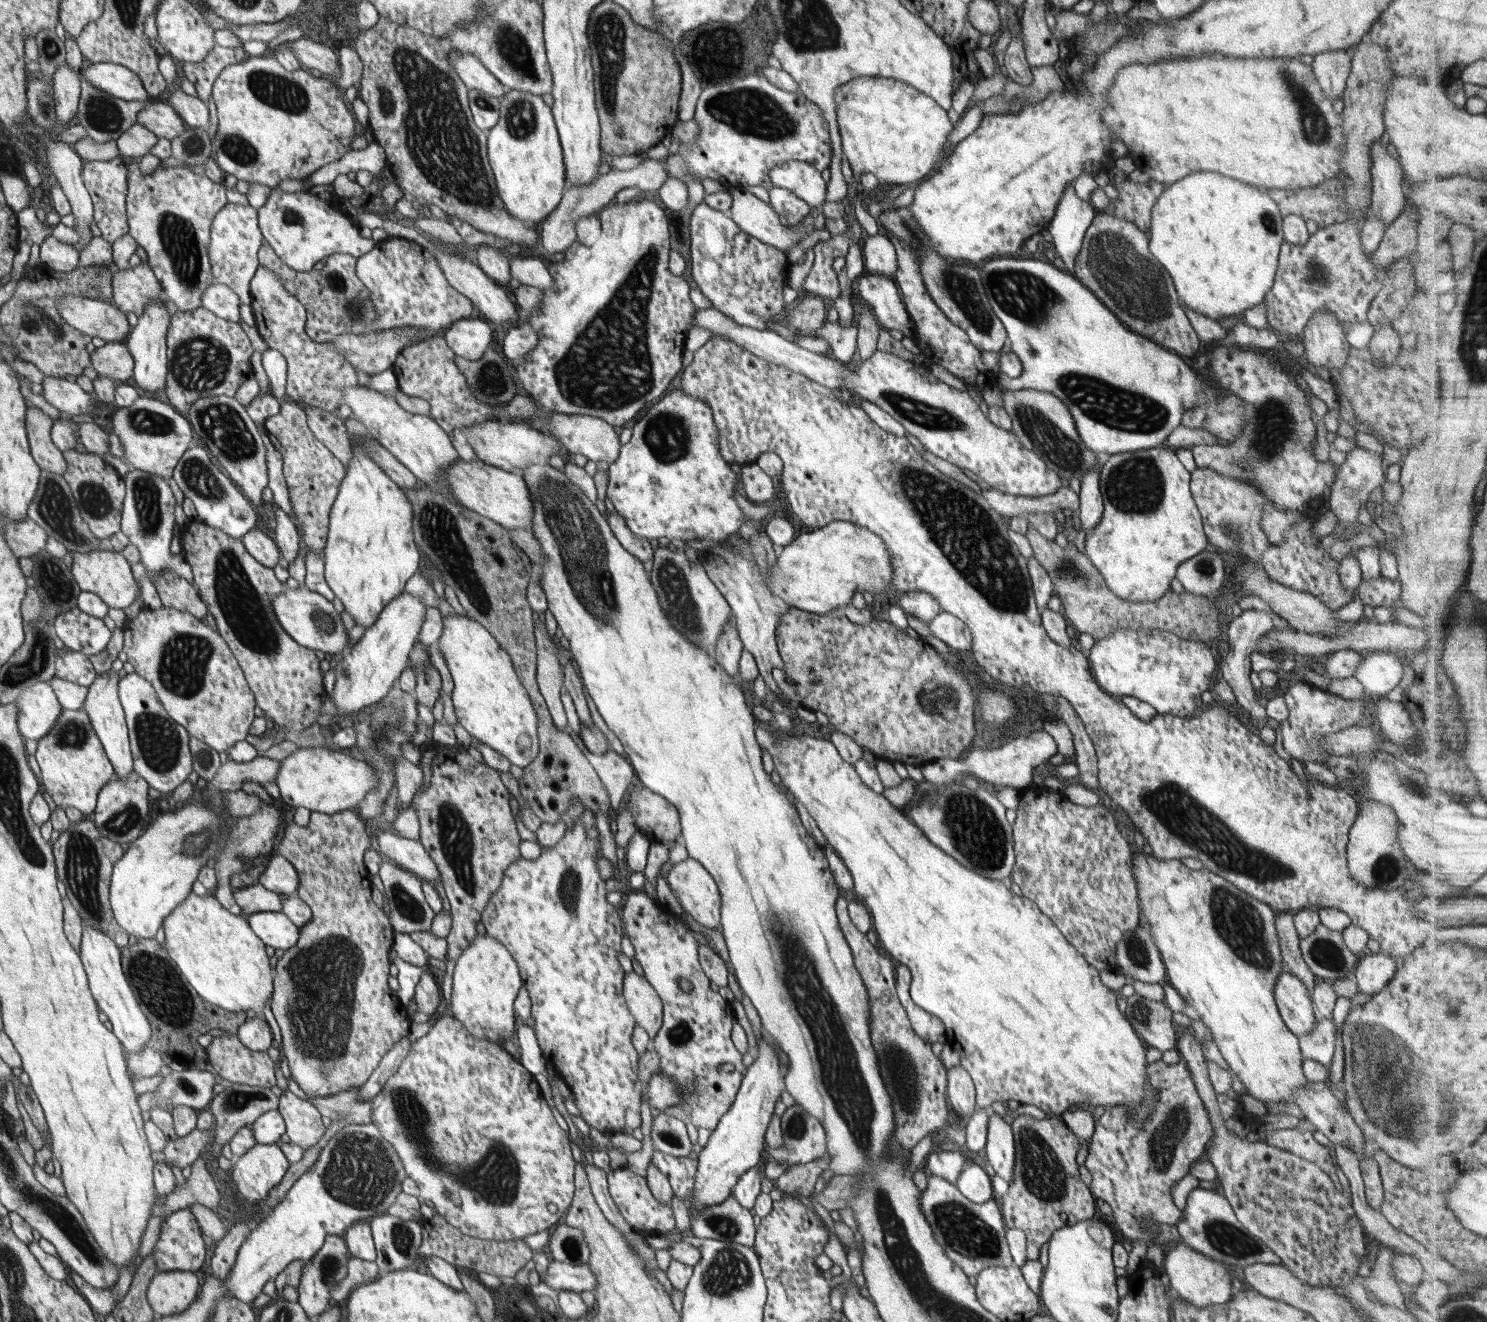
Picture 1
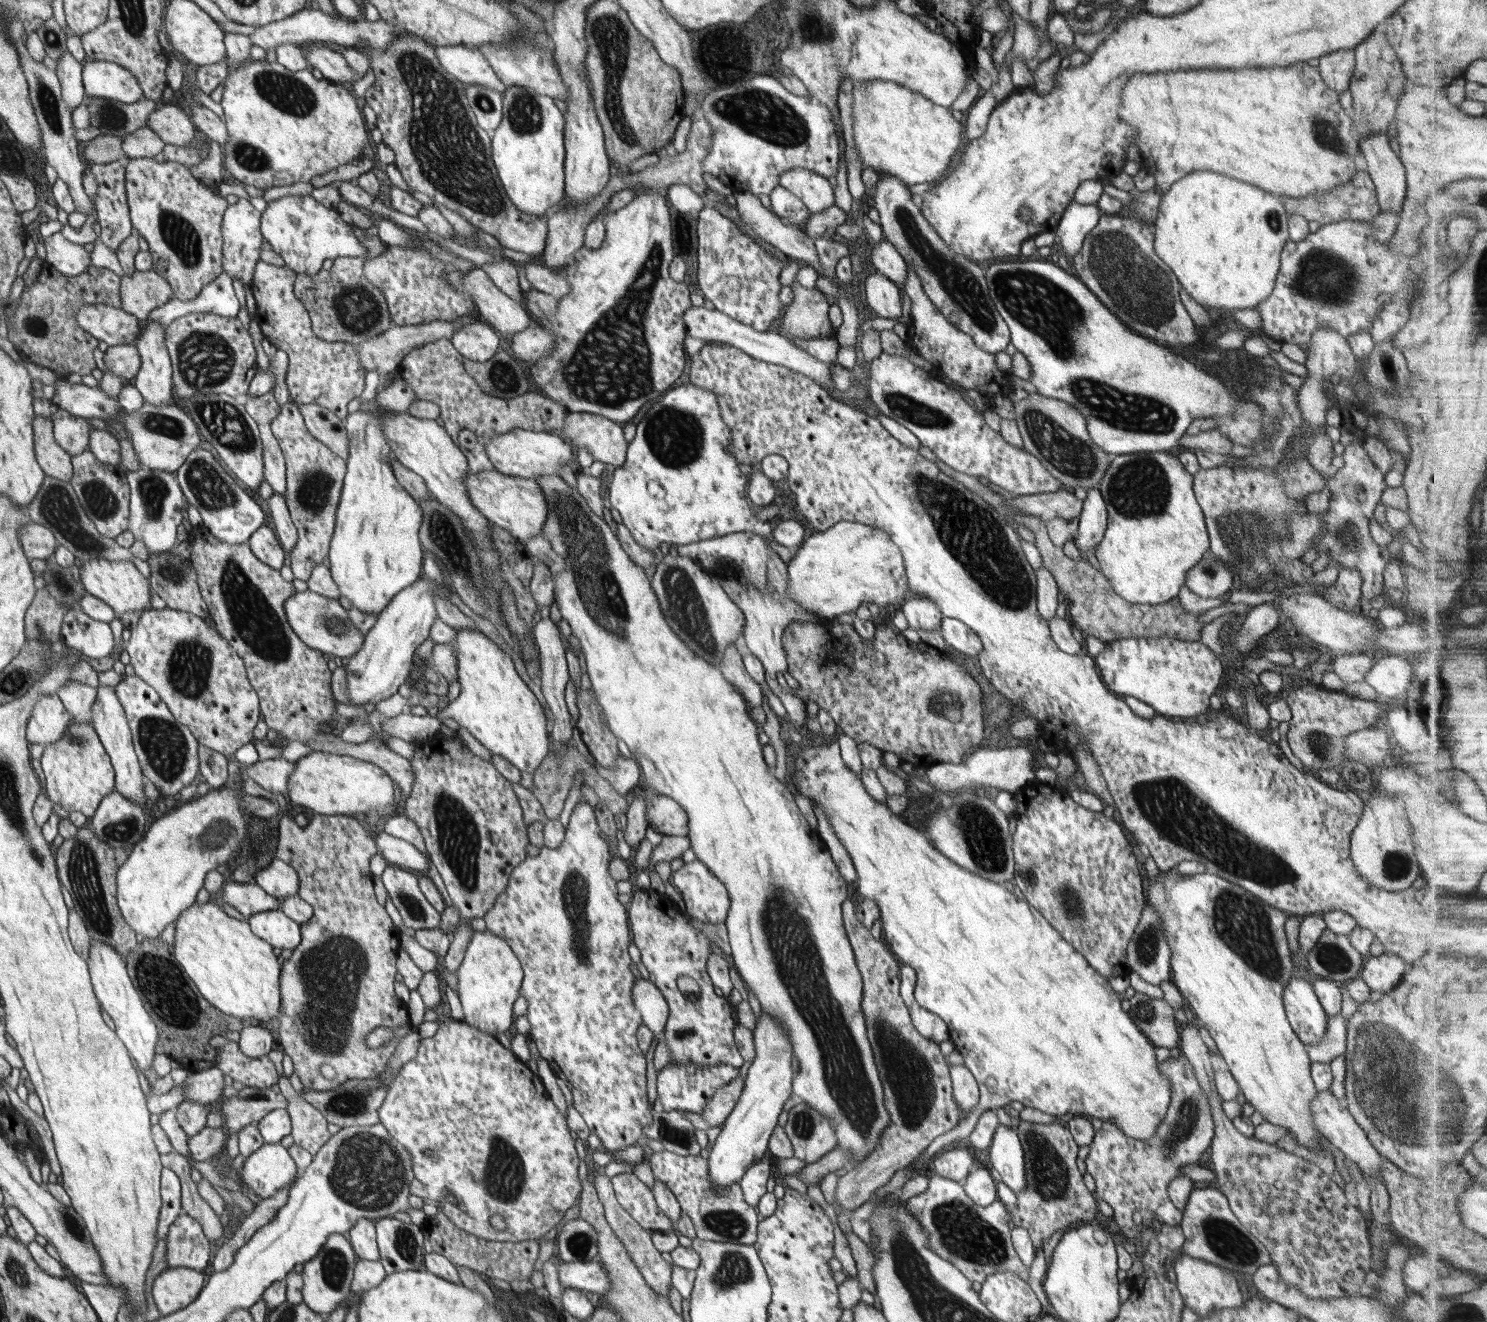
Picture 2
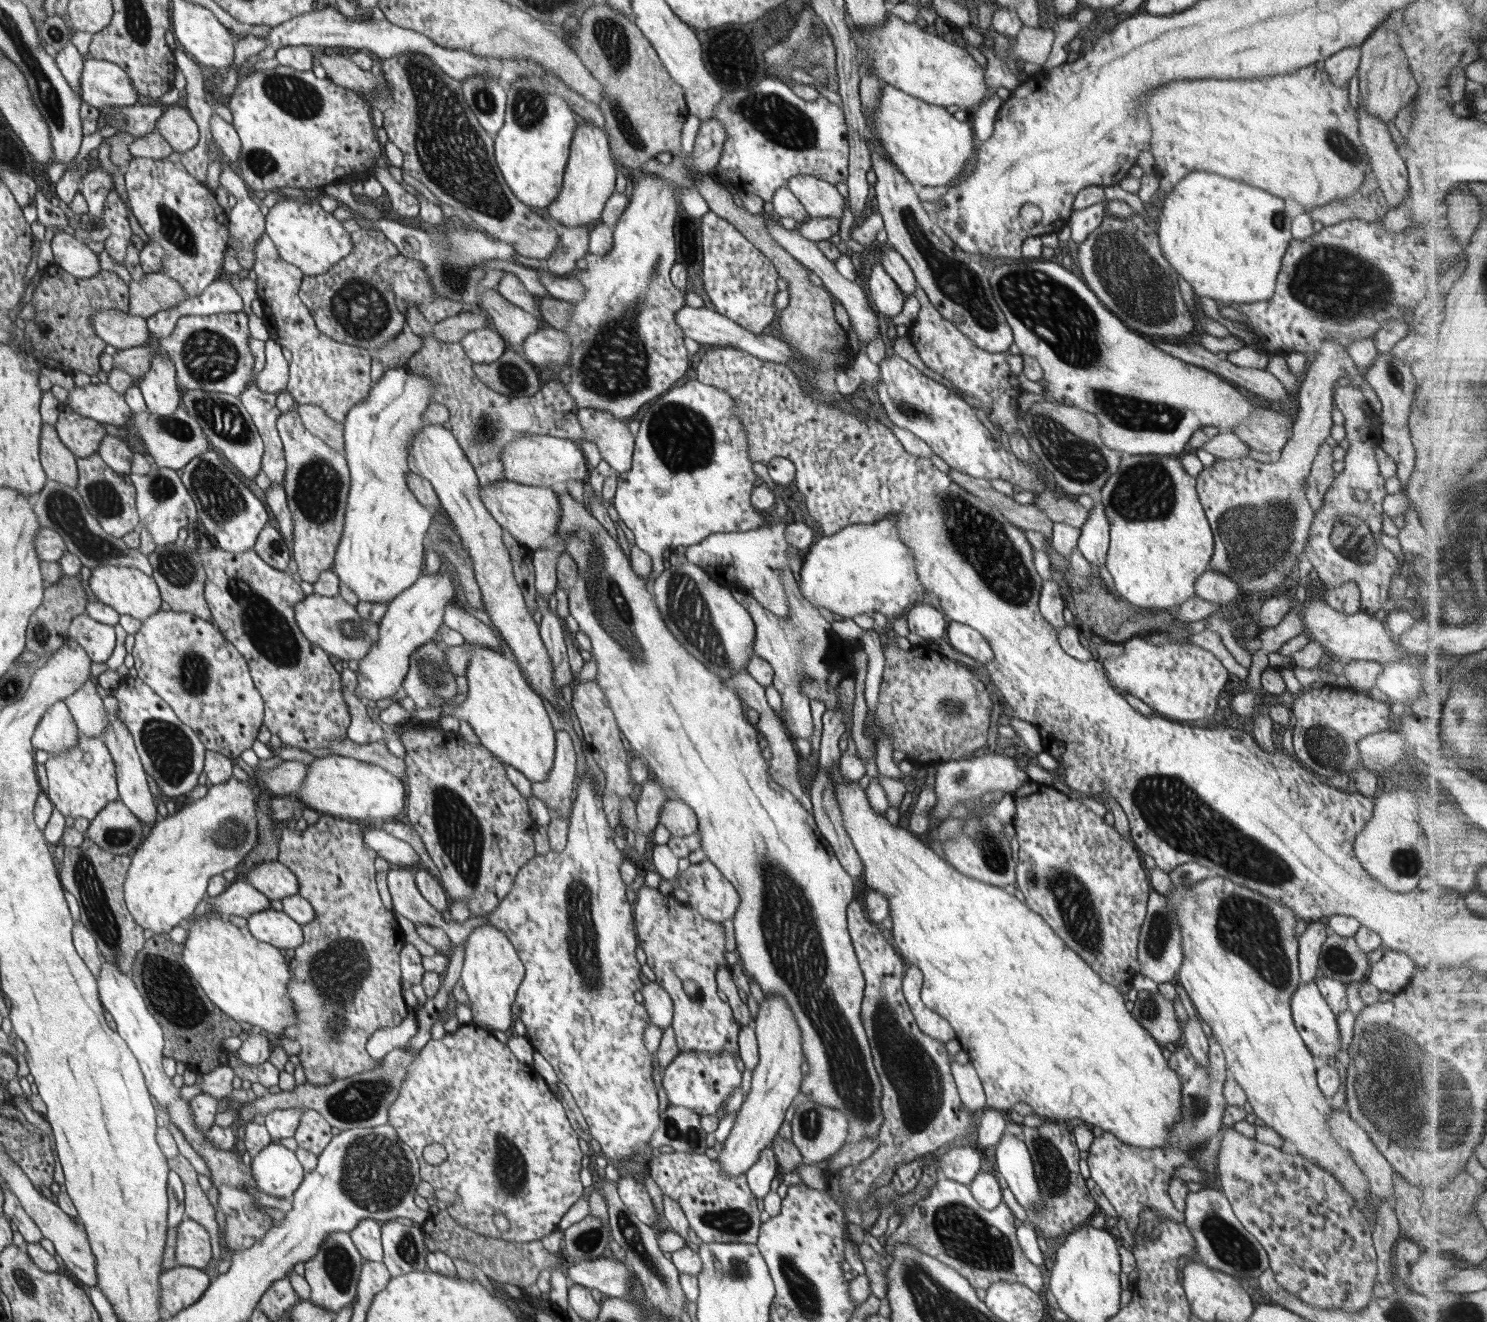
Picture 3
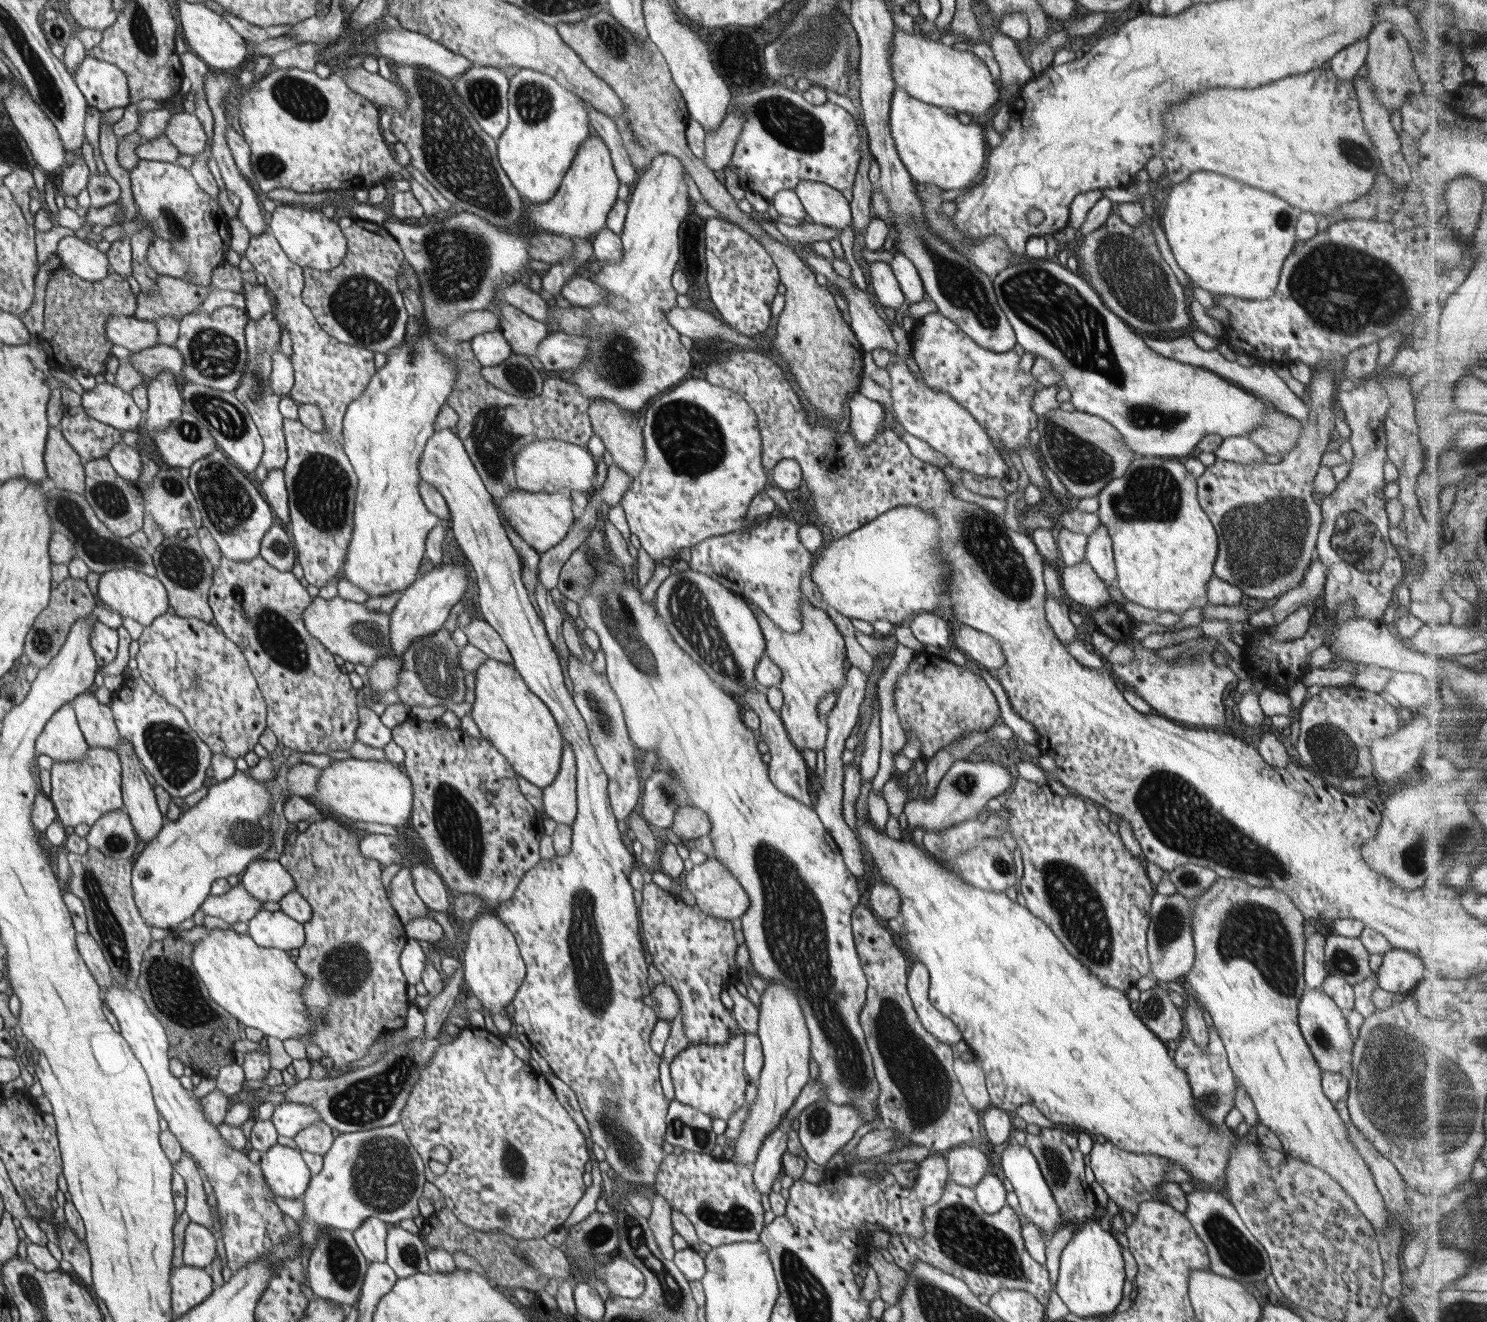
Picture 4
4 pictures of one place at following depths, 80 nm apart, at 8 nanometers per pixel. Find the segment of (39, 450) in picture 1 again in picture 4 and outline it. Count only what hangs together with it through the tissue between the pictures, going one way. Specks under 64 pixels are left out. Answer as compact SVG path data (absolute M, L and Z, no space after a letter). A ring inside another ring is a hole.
M59 427L50 428L45 449L48 483L60 490L83 495L87 486L85 466L81 455L65 438Z

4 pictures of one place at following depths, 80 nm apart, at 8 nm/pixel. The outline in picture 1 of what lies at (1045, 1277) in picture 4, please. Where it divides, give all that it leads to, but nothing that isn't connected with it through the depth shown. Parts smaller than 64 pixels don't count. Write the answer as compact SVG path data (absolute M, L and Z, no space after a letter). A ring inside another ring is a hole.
M936 1175L928 1177L927 1181L927 1188L921 1192L919 1198L922 1213L932 1228L936 1243L967 1277L977 1278L989 1266L1006 1267L1015 1264L1006 1242L1002 1212L994 1198L983 1203L972 1202L956 1188L955 1183Z

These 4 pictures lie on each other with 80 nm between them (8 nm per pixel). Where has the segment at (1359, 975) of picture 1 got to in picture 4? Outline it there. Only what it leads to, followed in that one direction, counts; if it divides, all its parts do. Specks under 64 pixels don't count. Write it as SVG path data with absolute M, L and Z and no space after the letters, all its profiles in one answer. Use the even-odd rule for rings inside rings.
M1393 948L1383 955L1382 964L1375 974L1378 977L1378 984L1381 989L1403 995L1410 993L1425 978L1425 975L1432 973L1426 971L1422 959L1417 954Z

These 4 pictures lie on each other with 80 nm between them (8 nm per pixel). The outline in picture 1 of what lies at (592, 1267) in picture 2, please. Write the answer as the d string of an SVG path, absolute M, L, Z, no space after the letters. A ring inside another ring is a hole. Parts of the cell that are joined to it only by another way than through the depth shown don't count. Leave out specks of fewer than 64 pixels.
M552 1260L548 1265L548 1270L544 1275L540 1275L540 1282L544 1282L555 1291L572 1291L582 1293L596 1289L596 1278L592 1274L592 1269L587 1265L576 1263L566 1264Z

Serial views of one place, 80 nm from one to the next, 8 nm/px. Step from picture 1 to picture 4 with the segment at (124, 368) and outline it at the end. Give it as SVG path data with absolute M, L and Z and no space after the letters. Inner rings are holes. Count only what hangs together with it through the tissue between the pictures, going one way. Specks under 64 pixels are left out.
M158 344L140 352L133 352L124 361L134 365L143 376L156 377L163 370L169 370L175 376L183 374L183 356L173 346Z

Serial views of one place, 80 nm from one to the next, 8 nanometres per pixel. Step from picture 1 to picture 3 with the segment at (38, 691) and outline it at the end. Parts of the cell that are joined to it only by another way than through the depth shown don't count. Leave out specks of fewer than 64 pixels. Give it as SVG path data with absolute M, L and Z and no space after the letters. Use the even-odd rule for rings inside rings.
M64 701L56 702L38 723L33 746L49 754L64 753L78 743L78 730Z

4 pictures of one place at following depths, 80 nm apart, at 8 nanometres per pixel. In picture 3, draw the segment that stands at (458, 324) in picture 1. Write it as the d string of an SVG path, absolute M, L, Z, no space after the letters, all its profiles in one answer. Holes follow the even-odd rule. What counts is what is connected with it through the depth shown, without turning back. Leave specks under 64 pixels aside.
M493 328L474 330L460 344L474 363L482 364L497 361L509 347L506 340Z

